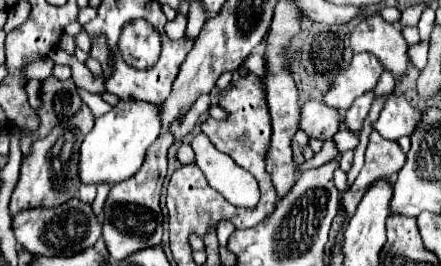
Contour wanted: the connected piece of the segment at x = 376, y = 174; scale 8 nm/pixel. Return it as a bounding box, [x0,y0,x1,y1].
[343,131,405,219]

